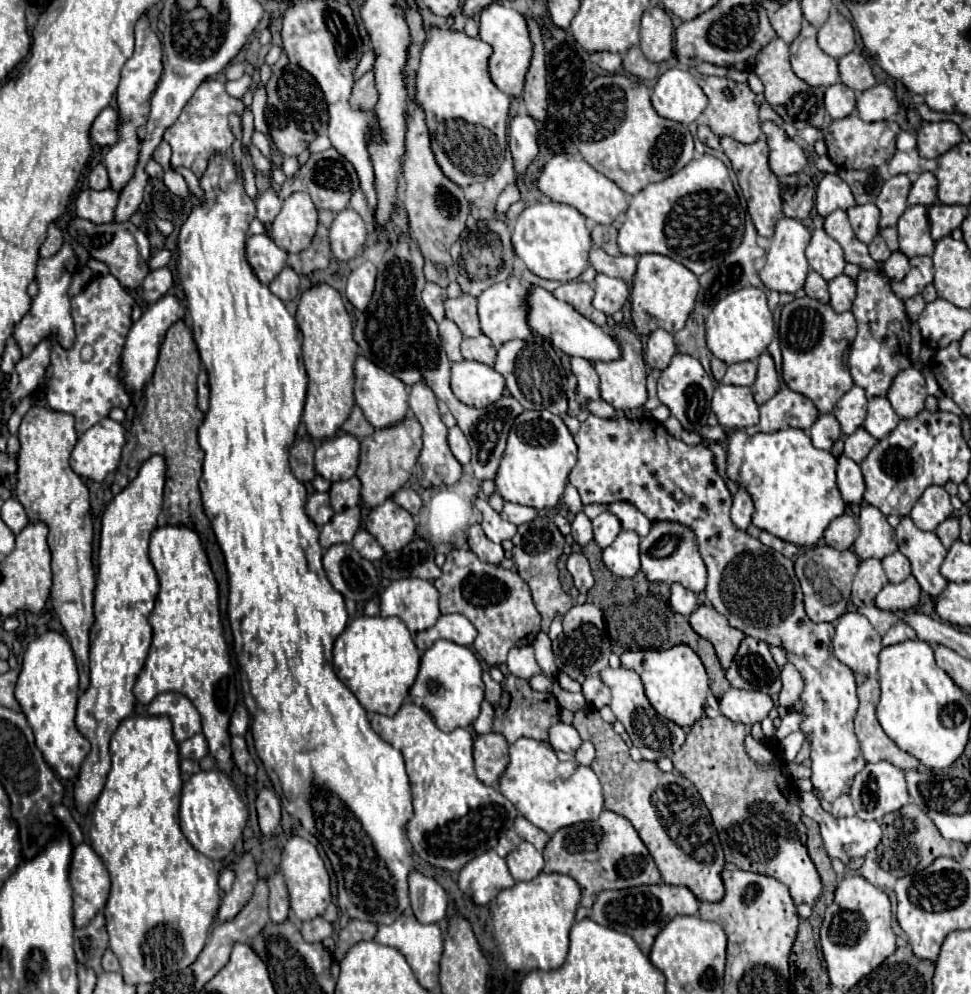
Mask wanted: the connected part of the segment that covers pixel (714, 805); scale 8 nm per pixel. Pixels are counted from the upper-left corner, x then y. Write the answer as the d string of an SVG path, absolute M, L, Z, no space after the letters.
M703 716L689 732L683 748L673 754L673 764L675 768L695 784L697 792L701 794L705 806L711 812L713 824L719 832L721 846L725 850L725 860L735 864L741 870L757 872L771 876L785 884L791 890L793 902L795 904L809 904L813 906L815 900L821 896L821 878L819 872L809 858L807 852L807 828L801 822L801 810L799 810L799 794L797 788L791 784L791 780L785 774L785 762L777 754L777 760L771 768L761 770L743 750L743 740L749 734L749 728L745 724L737 724L733 720L727 720L725 716L717 718L707 718Z

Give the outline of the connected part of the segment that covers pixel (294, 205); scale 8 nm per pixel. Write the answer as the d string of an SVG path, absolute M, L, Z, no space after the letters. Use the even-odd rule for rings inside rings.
M307 192L285 198L281 212L271 224L273 242L285 252L301 252L311 244L317 230L317 208Z

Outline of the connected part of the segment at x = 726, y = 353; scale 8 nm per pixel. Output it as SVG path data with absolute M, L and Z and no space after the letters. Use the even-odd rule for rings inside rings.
M753 286L731 292L719 304L715 304L711 314L707 316L705 328L709 350L725 364L757 360L775 337L774 319L767 306L767 296L763 290Z

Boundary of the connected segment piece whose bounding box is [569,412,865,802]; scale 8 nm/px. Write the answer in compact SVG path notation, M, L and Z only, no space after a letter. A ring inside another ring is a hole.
M617 412L611 420L589 414L575 434L575 444L579 454L577 464L569 474L569 482L579 490L585 506L595 502L629 502L651 522L679 522L697 534L699 552L709 572L705 594L715 610L743 634L781 646L803 677L805 690L801 698L805 702L805 720L801 730L811 736L809 758L813 788L819 790L827 802L847 794L851 780L865 766L865 758L853 732L853 718L859 706L855 676L851 668L833 655L833 624L817 624L805 614L803 592L793 562L733 526L729 518L731 494L715 470L713 452L705 444L689 446L683 440L673 438L653 418L629 420L623 412ZM745 552L747 570L729 570L741 568L741 556L745 556Z

